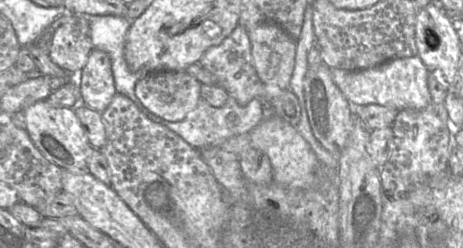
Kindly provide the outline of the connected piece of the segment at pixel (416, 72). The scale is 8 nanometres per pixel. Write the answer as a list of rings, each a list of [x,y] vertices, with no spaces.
[[[417,55],[392,59],[363,70],[331,68],[331,76],[354,107],[378,104],[401,111],[403,109],[423,110],[429,105],[428,69]]]

